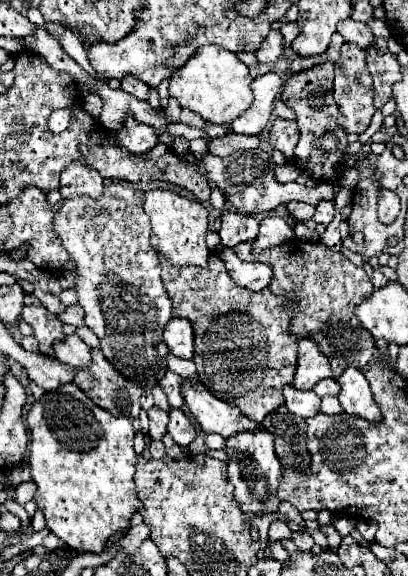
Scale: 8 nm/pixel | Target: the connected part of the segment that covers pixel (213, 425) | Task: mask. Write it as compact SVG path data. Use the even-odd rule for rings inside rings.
M183 380L181 392L185 398L187 412L197 420L203 432L217 432L227 438L239 430L261 428L261 424L243 416L239 408L235 408L235 404L227 404L215 398L201 382L193 386L191 382Z

